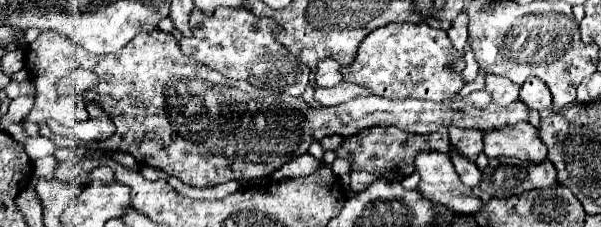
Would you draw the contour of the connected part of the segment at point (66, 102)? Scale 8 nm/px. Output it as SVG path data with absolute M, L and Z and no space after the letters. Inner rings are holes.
M155 29L153 33L147 33L147 35L137 35L135 41L131 41L131 45L127 45L125 49L121 49L119 53L111 53L111 55L93 55L93 53L87 53L81 45L75 45L75 41L71 41L67 35L61 35L61 33L55 33L55 31L43 31L35 41L27 45L27 62L26 67L28 68L31 79L35 83L36 97L35 107L31 109L31 113L25 117L25 121L33 121L40 127L40 135L46 136L53 140L57 147L76 149L79 146L86 148L97 148L99 142L99 149L111 149L111 151L129 151L135 161L139 165L149 165L149 167L157 167L161 171L165 171L167 175L173 175L177 179L181 179L183 183L191 185L191 187L207 187L207 185L219 185L219 183L225 183L225 181L255 181L259 177L269 177L275 169L279 169L283 163L307 153L309 149L309 143L313 141L321 141L323 137L327 135L341 135L341 137L351 137L351 135L357 135L361 133L363 129L371 129L371 127L399 127L399 129L405 129L409 133L433 133L437 131L439 127L443 125L457 125L457 127L475 127L475 129L501 129L505 125L515 125L519 121L529 121L529 107L527 103L523 101L513 101L511 105L507 107L501 107L497 103L489 103L485 109L477 109L477 107L465 107L463 109L451 109L447 105L447 101L419 101L419 99L397 99L397 101L391 101L391 99L381 99L381 97L375 97L375 95L369 95L369 97L357 97L357 99L351 99L347 103L341 103L341 105L335 105L335 107L309 107L307 103L303 103L301 99L295 99L295 97L283 97L283 95L277 95L277 93L271 93L267 89L257 89L245 81L231 81L227 77L223 77L221 73L215 73L215 69L207 69L207 65L203 63L197 63L193 61L191 57L185 57L177 45L177 39L171 35L171 33L163 33L159 29Z

